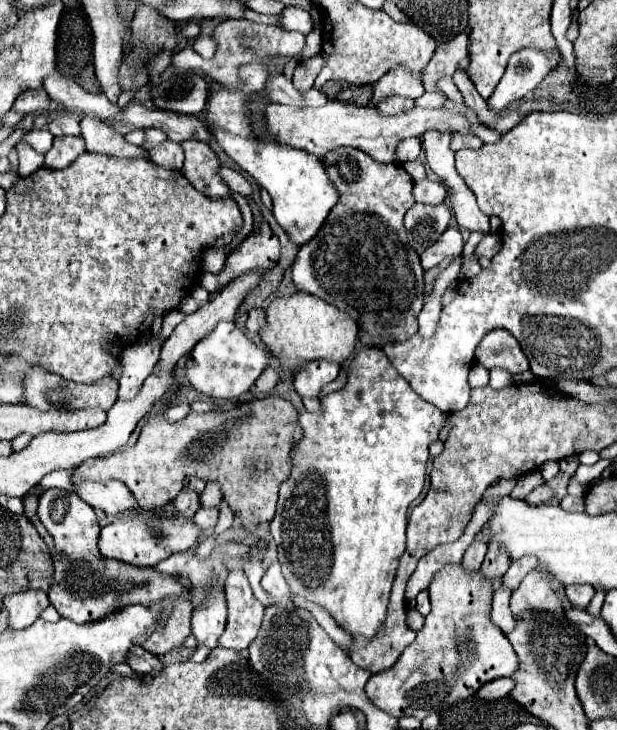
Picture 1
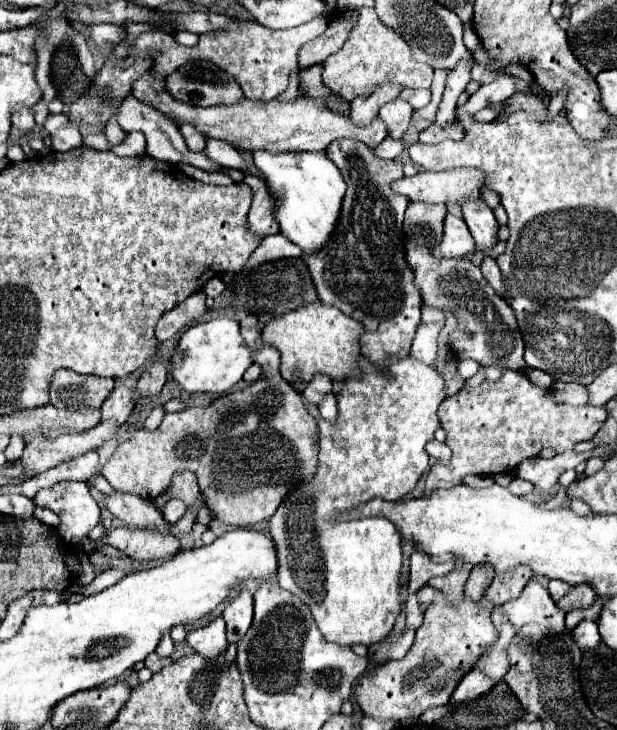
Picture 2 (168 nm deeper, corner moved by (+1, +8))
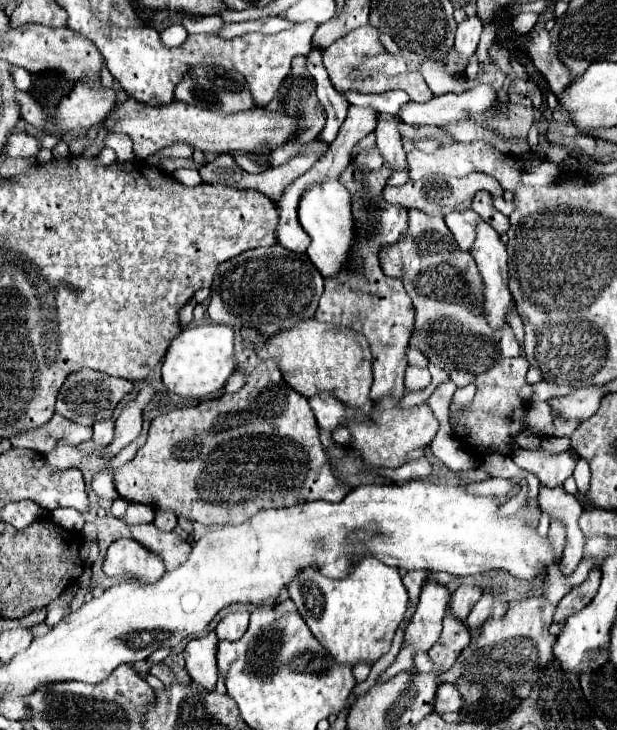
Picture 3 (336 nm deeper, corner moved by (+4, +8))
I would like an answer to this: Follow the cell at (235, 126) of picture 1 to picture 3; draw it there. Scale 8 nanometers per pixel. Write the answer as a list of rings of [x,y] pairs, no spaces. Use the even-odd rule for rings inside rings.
[[[325,179],[317,185],[311,185],[299,199],[299,223],[305,233],[311,237],[307,255],[311,263],[321,271],[323,277],[333,277],[351,249],[353,225],[351,225],[351,197],[349,191],[339,183],[339,179]]]

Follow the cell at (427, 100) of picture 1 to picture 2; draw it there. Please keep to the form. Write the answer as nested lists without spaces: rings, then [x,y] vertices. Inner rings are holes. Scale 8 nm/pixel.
[[[402,89],[398,93],[398,97],[408,101],[412,105],[412,109],[422,109],[430,101],[430,91],[426,91],[426,89]]]

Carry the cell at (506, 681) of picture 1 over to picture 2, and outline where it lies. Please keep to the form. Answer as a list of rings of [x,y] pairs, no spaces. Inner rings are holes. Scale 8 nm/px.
[[[470,671],[466,673],[466,677],[462,677],[458,689],[454,689],[454,697],[450,697],[450,703],[462,703],[462,701],[470,701],[480,697],[482,693],[486,693],[488,689],[492,689],[492,681],[480,673],[480,671]]]

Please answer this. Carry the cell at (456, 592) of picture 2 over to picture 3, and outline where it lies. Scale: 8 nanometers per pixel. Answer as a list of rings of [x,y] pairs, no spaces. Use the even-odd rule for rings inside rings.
[[[447,605],[447,613],[445,613],[445,619],[443,619],[443,633],[441,633],[439,641],[433,645],[433,649],[429,651],[429,655],[437,665],[447,667],[449,657],[451,659],[457,657],[457,653],[461,653],[469,645],[469,641],[471,639],[469,639],[465,623],[459,621]]]

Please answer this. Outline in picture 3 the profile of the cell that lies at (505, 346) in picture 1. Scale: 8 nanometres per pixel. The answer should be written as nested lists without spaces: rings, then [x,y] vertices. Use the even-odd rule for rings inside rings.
[[[409,209],[409,227],[405,239],[389,245],[381,253],[383,271],[403,281],[415,307],[415,331],[411,343],[417,345],[437,367],[455,367],[473,375],[485,373],[501,359],[519,357],[521,345],[513,329],[493,329],[485,317],[483,279],[469,253],[459,251],[443,215],[427,215]],[[471,327],[471,329],[461,329]]]

